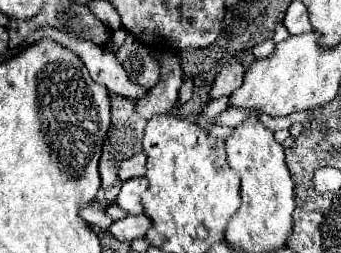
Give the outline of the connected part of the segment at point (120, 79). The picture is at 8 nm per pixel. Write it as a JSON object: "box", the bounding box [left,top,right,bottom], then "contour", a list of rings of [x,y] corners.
{"box":[40,27,148,99],"contour":[[[42,27],[40,37],[46,37],[46,35],[60,45],[68,45],[68,49],[72,49],[82,59],[82,63],[90,71],[90,77],[96,83],[102,83],[110,91],[130,99],[142,99],[144,95],[148,95],[148,89],[132,83],[126,77],[124,67],[120,65],[120,61],[116,59],[112,51],[104,47],[96,47],[94,43],[88,43],[86,39],[76,39],[74,35],[68,35],[66,31],[56,31],[56,27]]]}

